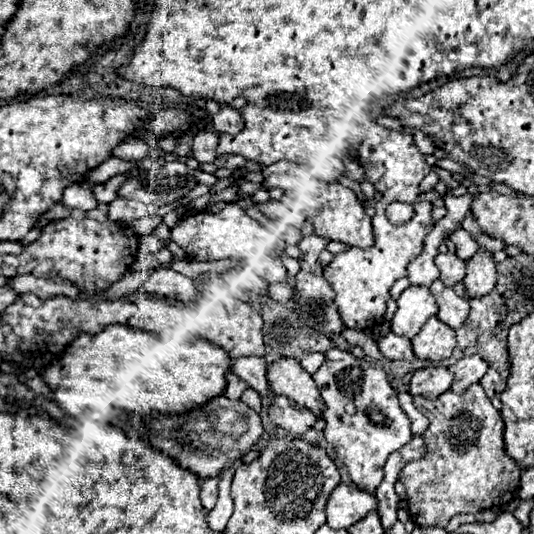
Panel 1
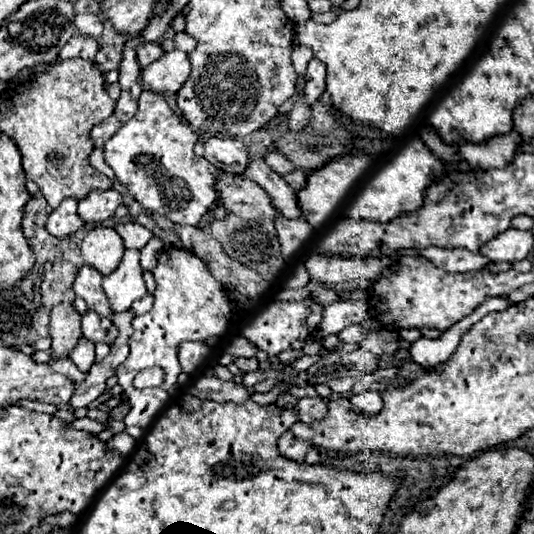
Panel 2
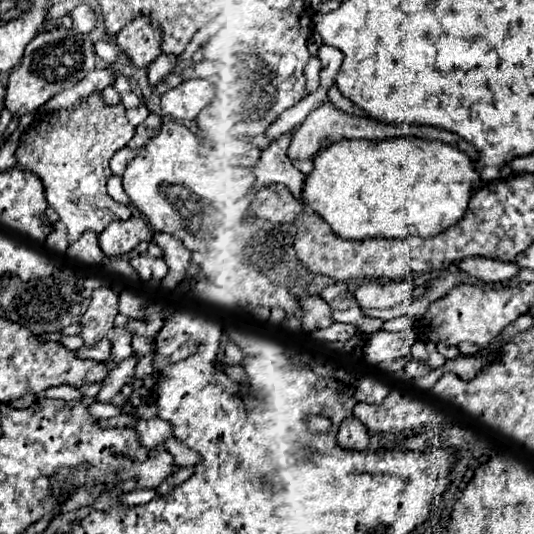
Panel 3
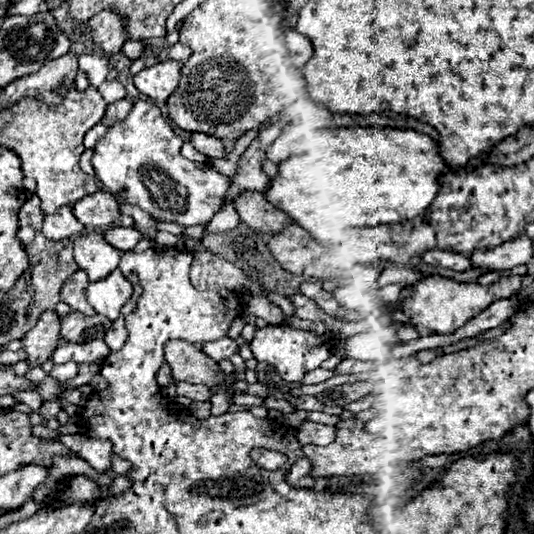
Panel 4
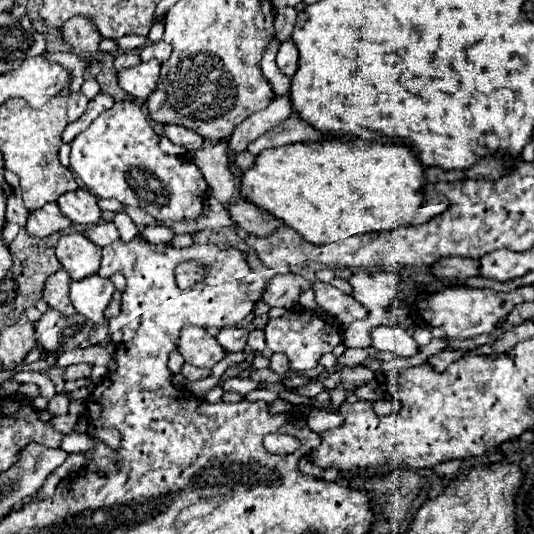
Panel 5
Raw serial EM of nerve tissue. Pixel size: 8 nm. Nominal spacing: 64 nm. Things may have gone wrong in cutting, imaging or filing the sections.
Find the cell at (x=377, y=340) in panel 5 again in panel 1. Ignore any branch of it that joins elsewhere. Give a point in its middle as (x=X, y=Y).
(x=150, y=243)

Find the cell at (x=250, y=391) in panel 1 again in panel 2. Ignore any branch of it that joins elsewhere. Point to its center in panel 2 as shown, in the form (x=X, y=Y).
(x=277, y=163)

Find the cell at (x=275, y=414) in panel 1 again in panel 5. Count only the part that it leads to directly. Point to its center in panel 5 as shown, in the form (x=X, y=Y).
(x=189, y=140)

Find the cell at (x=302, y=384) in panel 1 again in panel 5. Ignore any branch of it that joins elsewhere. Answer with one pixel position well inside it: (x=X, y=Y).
(x=247, y=217)

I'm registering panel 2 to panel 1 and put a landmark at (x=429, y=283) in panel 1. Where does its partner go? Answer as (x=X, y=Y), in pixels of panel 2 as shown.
(x=116, y=307)

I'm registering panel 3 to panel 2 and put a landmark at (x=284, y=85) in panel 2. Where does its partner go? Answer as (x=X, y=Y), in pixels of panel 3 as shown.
(x=297, y=77)

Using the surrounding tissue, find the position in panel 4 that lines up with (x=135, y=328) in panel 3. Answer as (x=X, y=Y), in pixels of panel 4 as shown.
(x=80, y=349)

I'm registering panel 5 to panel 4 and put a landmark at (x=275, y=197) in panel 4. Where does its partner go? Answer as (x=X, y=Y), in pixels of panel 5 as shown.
(x=256, y=194)

